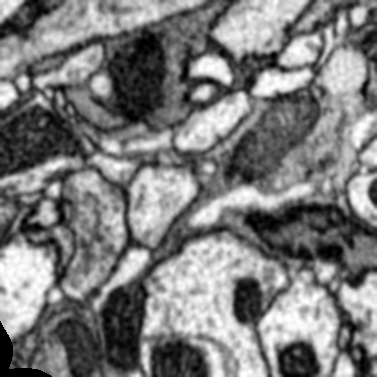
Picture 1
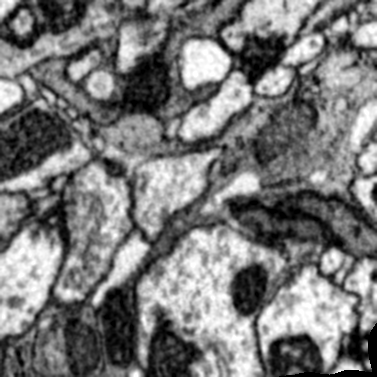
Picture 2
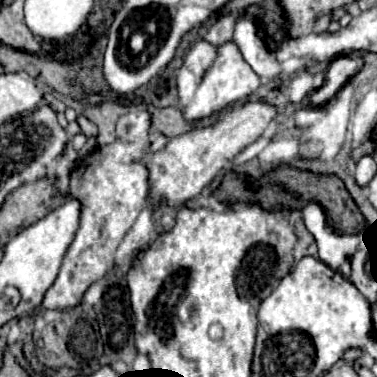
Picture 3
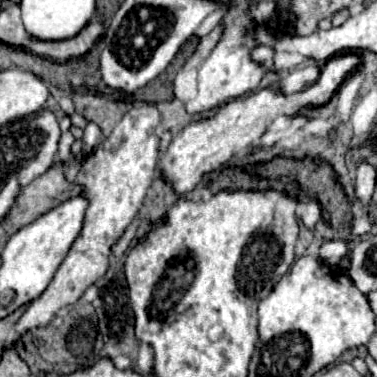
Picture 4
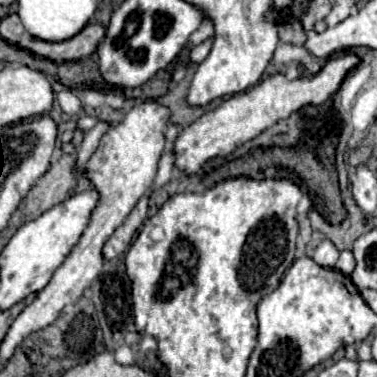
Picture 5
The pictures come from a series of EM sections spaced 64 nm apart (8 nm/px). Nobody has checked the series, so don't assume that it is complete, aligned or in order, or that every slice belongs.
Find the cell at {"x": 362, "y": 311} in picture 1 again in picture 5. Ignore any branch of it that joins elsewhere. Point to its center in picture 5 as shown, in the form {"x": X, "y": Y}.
{"x": 376, "y": 254}

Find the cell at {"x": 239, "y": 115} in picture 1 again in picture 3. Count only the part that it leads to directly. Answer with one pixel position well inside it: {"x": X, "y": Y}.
{"x": 230, "y": 80}

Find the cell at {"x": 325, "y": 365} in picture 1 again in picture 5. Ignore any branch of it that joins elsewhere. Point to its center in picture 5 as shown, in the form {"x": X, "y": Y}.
{"x": 316, "y": 310}

